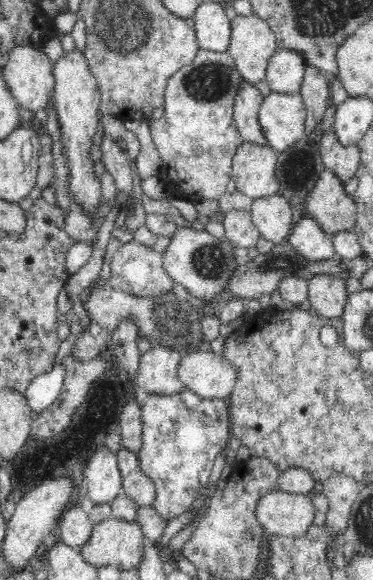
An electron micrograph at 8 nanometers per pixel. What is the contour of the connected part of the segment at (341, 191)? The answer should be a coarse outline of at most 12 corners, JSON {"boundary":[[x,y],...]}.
{"boundary":[[323,170],[306,212],[328,234],[351,231],[356,204],[344,183]]}

